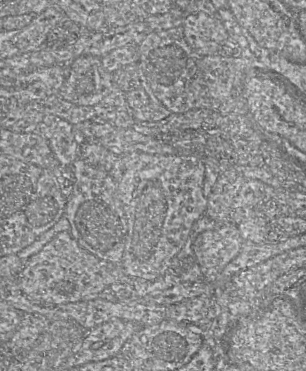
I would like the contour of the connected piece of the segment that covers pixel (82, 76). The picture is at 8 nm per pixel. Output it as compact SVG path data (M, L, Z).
M82 55L67 65L67 77L58 94L71 103L94 107L116 88L113 73L103 67L102 58L92 55Z

